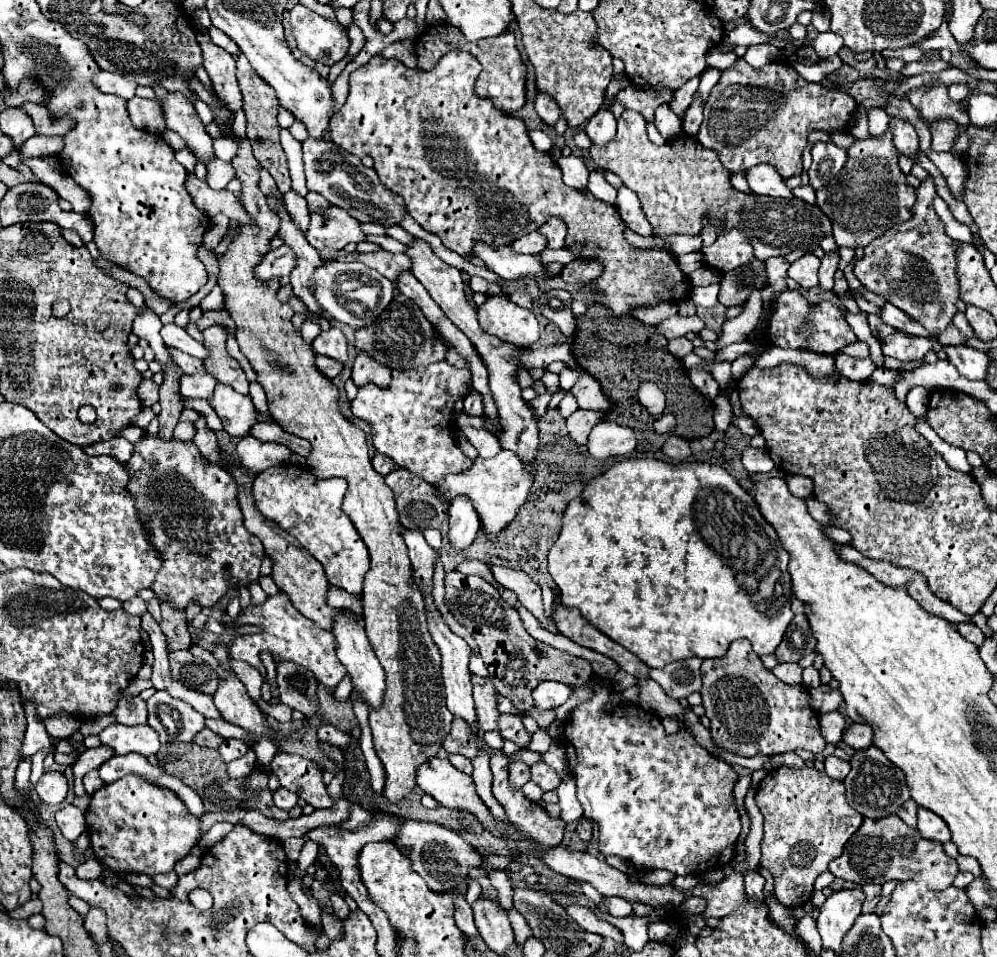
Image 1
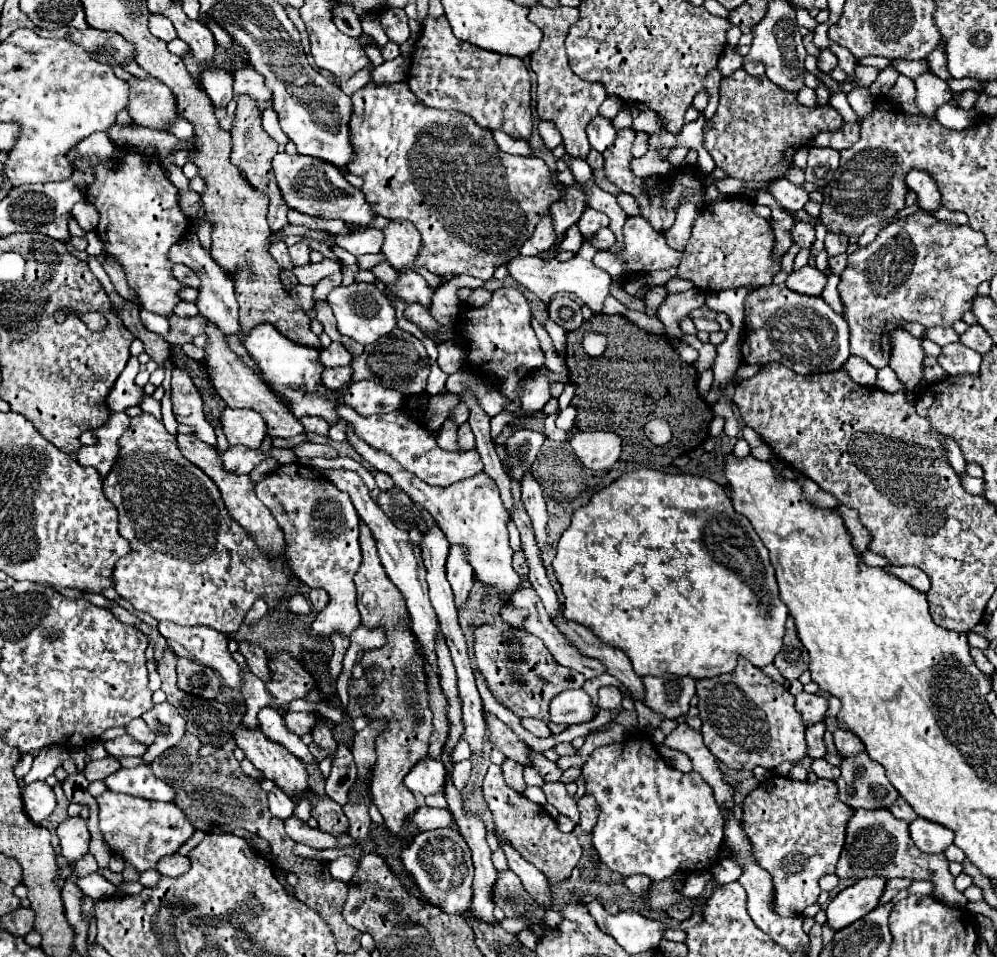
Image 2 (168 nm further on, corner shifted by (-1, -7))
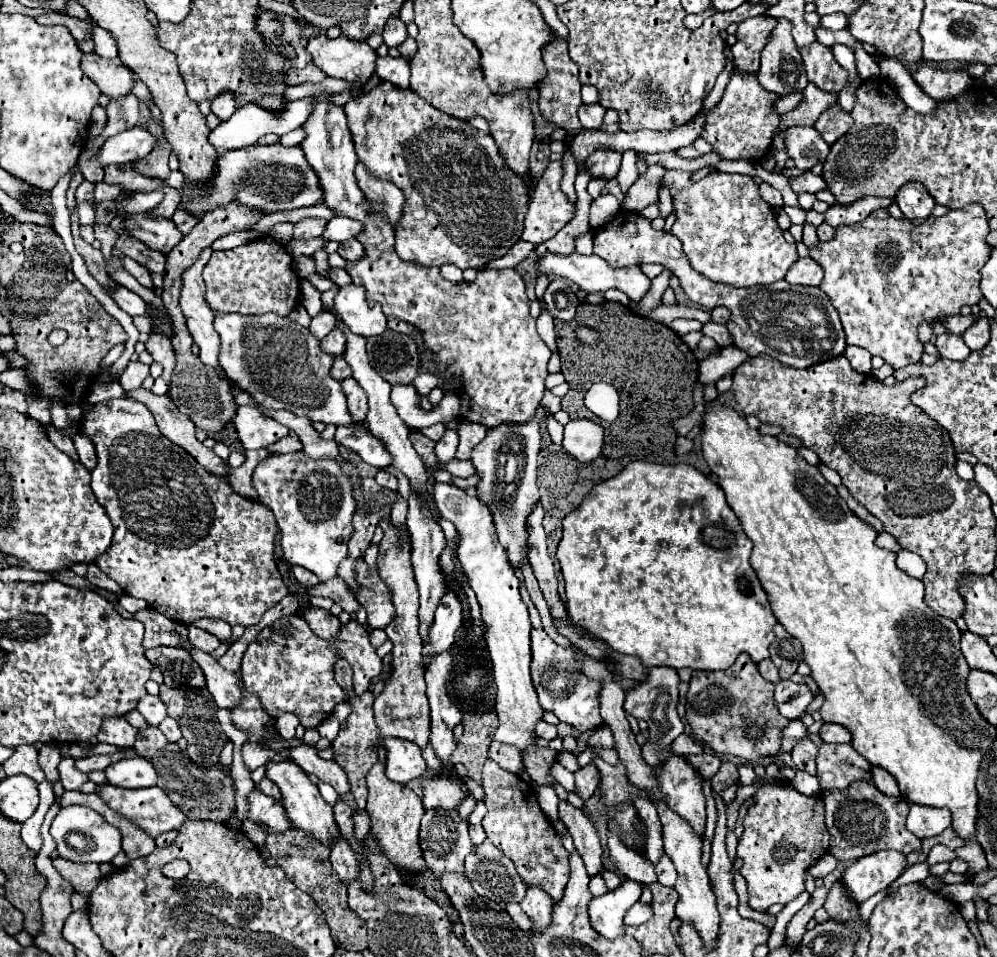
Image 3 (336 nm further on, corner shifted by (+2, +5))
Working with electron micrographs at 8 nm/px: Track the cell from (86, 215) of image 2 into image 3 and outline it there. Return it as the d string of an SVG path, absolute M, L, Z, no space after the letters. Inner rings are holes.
M79 204L77 214L81 224L93 224L95 222L95 206L93 204Z

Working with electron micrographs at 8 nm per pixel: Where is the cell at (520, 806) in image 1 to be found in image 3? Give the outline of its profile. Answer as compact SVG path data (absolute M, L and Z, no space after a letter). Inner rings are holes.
M489 758L483 766L481 786L485 790L487 806L487 814L481 824L487 838L513 860L525 886L543 888L557 904L563 898L563 888L569 880L569 852L563 848L547 816L541 812L533 786L523 782L517 774L499 768L499 764L491 762Z

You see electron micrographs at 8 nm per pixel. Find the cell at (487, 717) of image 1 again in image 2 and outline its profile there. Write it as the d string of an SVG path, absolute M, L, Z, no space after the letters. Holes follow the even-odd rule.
M486 712L486 722L488 722L488 730L490 730L490 744L492 748L500 750L506 758L516 760L520 764L530 764L528 760L528 748L526 744L492 712Z

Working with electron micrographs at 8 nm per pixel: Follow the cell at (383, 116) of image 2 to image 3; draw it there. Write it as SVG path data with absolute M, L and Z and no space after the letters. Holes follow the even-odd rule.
M381 82L371 92L347 102L343 110L359 160L373 176L397 184L405 194L403 216L395 226L395 252L403 260L423 266L455 264L461 270L479 270L491 260L505 256L521 238L531 190L523 178L505 166L495 140L487 132L473 130L469 122L431 108L431 104L421 100L415 92L399 90L391 82Z

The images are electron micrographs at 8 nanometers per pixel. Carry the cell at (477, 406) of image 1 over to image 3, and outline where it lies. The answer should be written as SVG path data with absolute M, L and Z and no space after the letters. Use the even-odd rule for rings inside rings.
M447 430L445 436L435 444L435 456L439 456L441 464L447 464L447 460L455 456L457 444L459 444L459 436L453 430Z

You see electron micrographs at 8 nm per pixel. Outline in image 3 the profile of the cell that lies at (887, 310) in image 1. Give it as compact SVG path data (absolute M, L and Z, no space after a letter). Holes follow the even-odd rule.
M955 314L955 316L951 316L951 318L945 320L945 328L949 332L953 332L953 334L963 334L969 328L969 324L973 324L977 320L979 320L979 316L975 316L975 314L967 314L967 316Z

